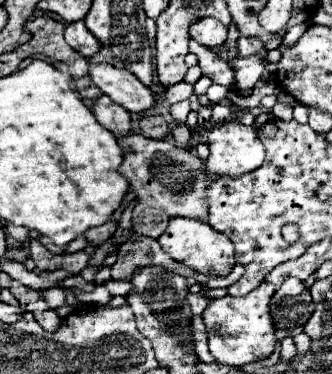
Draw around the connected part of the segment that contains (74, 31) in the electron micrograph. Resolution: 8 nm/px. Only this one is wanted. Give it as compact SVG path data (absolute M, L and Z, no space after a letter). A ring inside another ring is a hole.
M74 22L74 24L66 24L66 32L64 32L64 38L66 42L78 50L82 56L90 58L94 56L96 52L100 52L100 44L98 40L88 32L88 28L84 26L84 22Z

